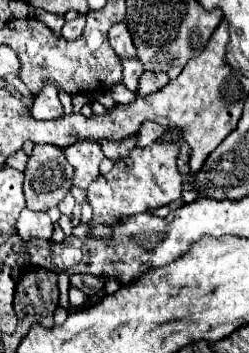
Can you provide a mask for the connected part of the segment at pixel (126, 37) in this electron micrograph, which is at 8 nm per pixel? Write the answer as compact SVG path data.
M126 22L114 24L110 28L110 32L108 32L108 38L110 38L110 44L112 44L114 52L120 58L136 58L136 48L132 44L132 38L130 38L130 32L126 28Z

